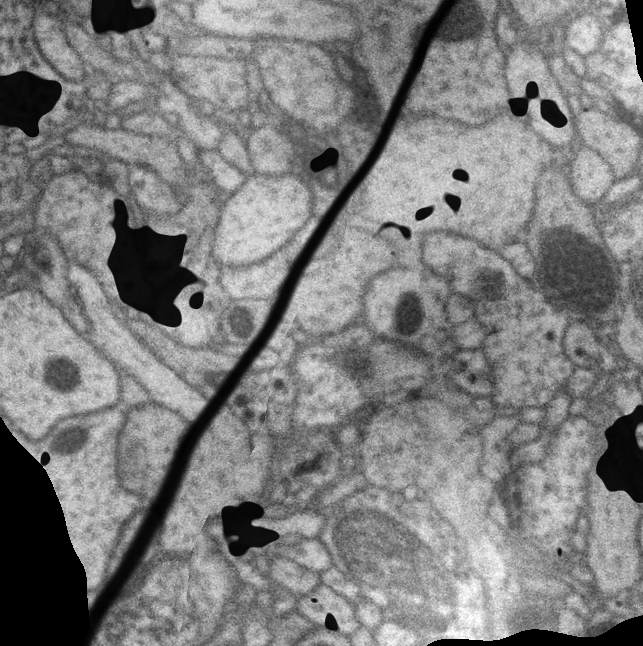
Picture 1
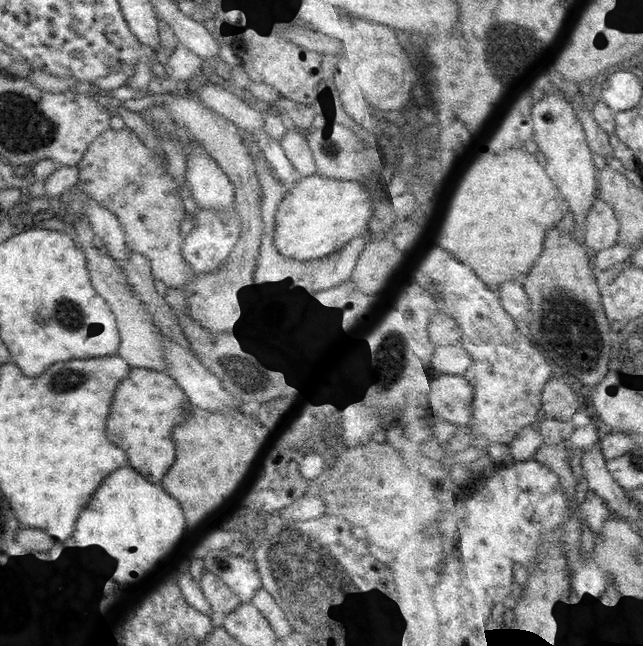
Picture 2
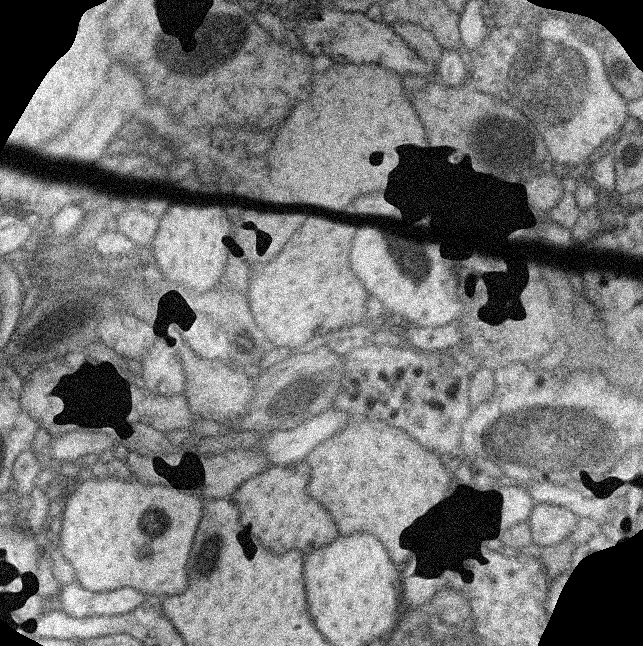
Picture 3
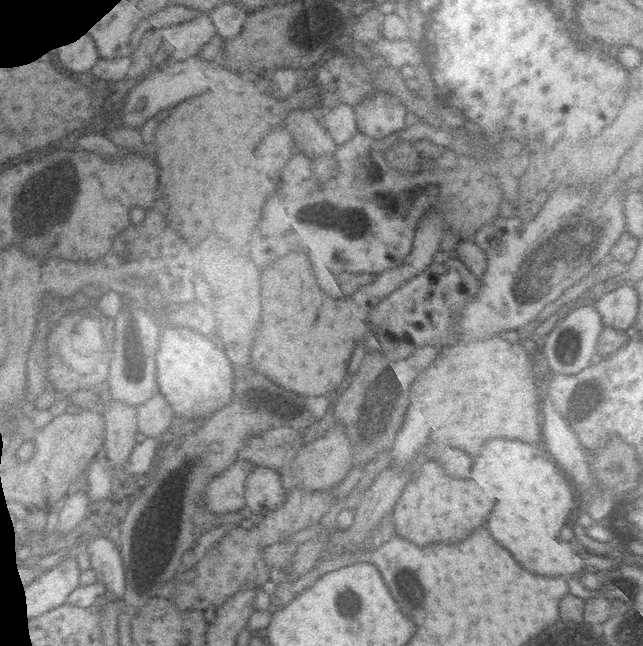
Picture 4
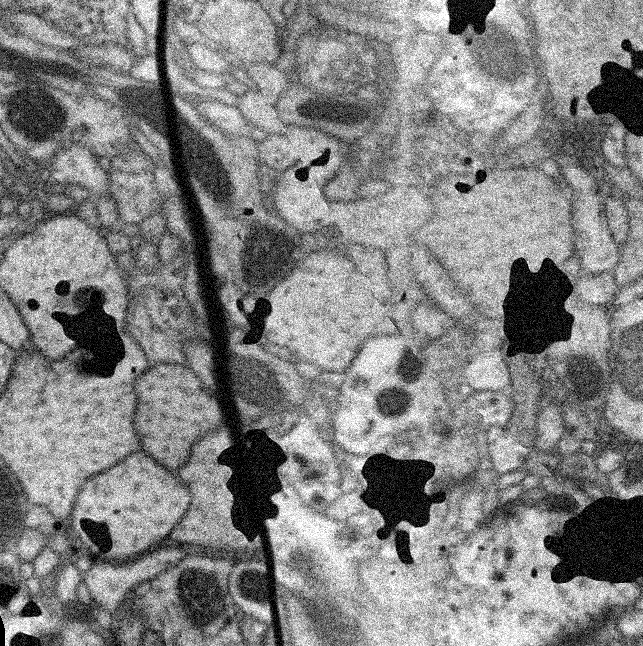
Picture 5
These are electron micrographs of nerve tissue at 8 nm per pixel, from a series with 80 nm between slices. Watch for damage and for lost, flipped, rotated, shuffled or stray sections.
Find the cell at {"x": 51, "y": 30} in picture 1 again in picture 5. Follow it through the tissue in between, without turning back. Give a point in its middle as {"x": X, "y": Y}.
{"x": 149, "y": 6}

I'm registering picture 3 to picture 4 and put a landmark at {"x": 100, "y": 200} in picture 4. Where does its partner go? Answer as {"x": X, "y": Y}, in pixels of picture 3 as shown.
{"x": 240, "y": 79}

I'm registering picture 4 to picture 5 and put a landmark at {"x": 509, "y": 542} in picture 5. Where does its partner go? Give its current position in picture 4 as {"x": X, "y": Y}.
{"x": 474, "y": 87}

